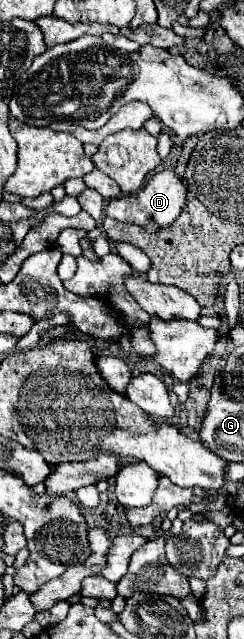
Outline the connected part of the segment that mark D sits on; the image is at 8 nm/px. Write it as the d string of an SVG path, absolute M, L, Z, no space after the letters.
M165 169L165 171L159 171L155 177L151 177L151 181L141 191L111 199L111 203L107 205L107 215L123 223L139 225L147 233L159 233L179 217L187 201L185 195L187 195L187 185L179 177L175 177L173 169Z

